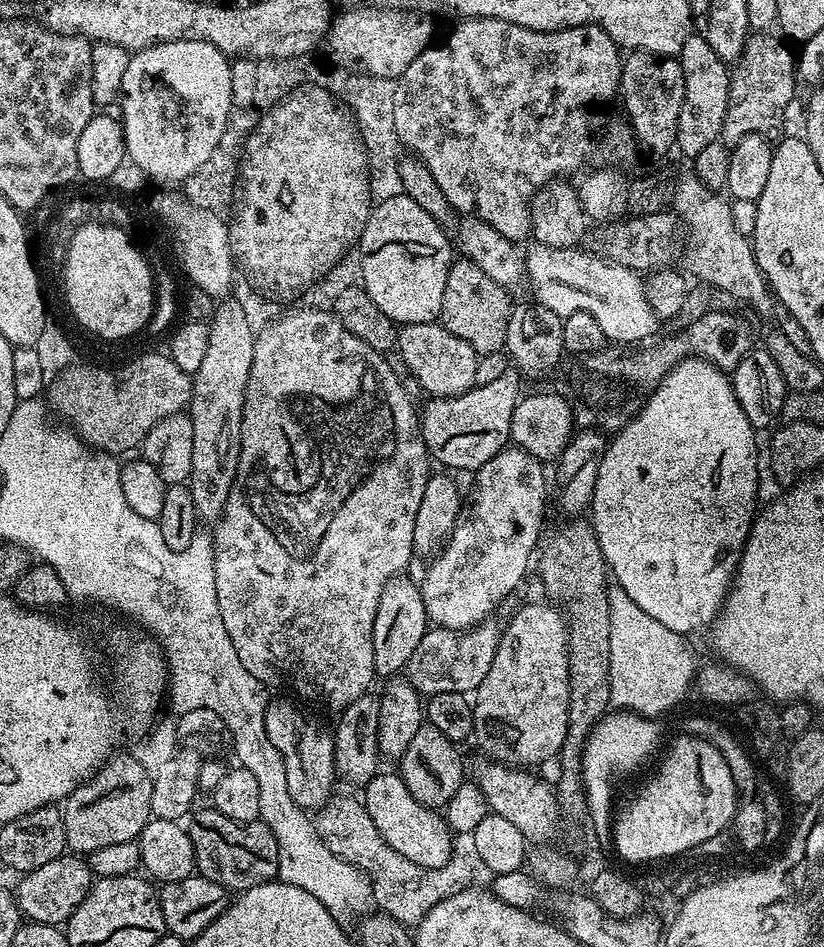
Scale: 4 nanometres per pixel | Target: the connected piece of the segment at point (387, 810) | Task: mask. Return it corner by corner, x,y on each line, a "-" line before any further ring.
377,771
371,776
367,784
363,785
362,803
370,822
374,822
376,833
382,837
402,858
410,858
423,868
437,868
447,862
454,855
452,848
453,833
444,823
443,815
439,811
430,809
425,804
420,804
406,790
402,778
395,771

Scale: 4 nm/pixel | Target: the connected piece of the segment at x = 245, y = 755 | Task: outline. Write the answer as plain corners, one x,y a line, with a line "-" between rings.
257,706
248,716
252,732
236,732
232,740
236,743
236,756
240,759
237,761
258,780
259,823
265,824
270,834
274,834
274,842
278,846
279,879
285,884
306,890
306,894
314,894
314,898
318,898
318,902
322,902
322,906
326,906
330,913
367,913
373,903
372,885
368,877
353,864
347,864
329,852
328,847
320,843
320,835
309,813
291,800
286,778
282,774
280,754
266,736
263,714
263,707

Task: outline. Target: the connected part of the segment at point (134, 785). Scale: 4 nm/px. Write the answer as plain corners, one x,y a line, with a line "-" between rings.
109,755
91,776
70,793
63,801
62,811
66,826
66,842
68,848
76,854
87,854
94,850
102,850
102,846
115,846
117,842
136,840
140,831
148,825
152,815
150,806
151,778
137,762
135,755

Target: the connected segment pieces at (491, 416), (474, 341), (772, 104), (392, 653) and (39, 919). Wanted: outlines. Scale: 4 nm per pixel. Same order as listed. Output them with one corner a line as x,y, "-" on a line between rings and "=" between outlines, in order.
505,370
498,378
494,378
494,382
473,386
469,392
444,394
429,399
432,401
425,406
424,413
419,413
418,427
424,447
435,463
437,460
448,468
478,470
489,456
505,447
512,411
521,395
515,375
515,371
=
465,258
453,259
446,274
446,288
438,322
450,334
458,334
462,342
470,342
477,354
496,354
504,347
504,325
510,311
510,295
484,274
478,266
=
768,30
753,31
744,41
739,61
728,77
726,118
720,131
720,140
729,150
742,142
746,134
771,133
771,128
779,122
780,115
787,110
792,95
798,89
793,49
791,52
787,48
789,45
779,35
776,37
771,34
=
408,574
391,576
382,586
382,594
378,598
378,610
372,623
372,667
384,678
391,677
395,668
403,669
407,665
414,650
421,642
424,632
430,627
428,611
420,593
419,583
414,582
=
76,854
59,856
54,862
46,862
46,866
38,866
38,870
23,873
17,880
20,881
14,887
14,895
21,917
34,924
57,926
67,925
94,883
92,869

